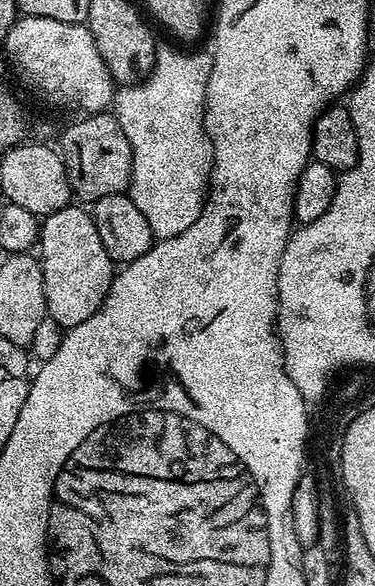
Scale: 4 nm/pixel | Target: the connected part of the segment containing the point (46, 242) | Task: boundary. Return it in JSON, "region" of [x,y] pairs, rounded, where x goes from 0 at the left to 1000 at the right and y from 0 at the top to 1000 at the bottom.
{"region":[[[184,348],[155,362],[115,367],[101,408],[128,541],[173,565],[195,563],[219,546],[240,546],[261,532],[304,473],[304,449],[283,437],[283,423],[272,423],[256,377],[221,350],[203,350],[213,348]]]}

